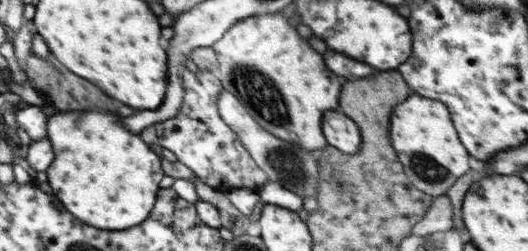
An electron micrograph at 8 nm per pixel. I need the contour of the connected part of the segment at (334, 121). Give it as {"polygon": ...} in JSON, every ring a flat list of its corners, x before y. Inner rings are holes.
{"polygon":[[327,111,322,117,322,132,326,142,349,155,360,150,362,137,359,126,343,112]]}

